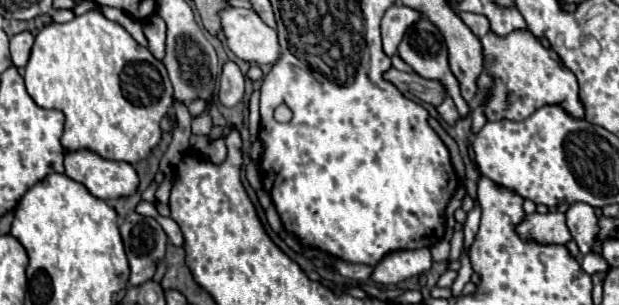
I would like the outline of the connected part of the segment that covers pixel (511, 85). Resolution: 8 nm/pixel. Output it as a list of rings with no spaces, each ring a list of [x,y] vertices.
[[[489,31],[485,37],[481,37],[481,43],[485,65],[495,77],[493,95],[485,105],[485,115],[489,121],[523,121],[545,105],[559,105],[569,117],[585,119],[575,75],[563,67],[555,51],[545,49],[529,31],[513,31],[509,37],[497,37]]]

